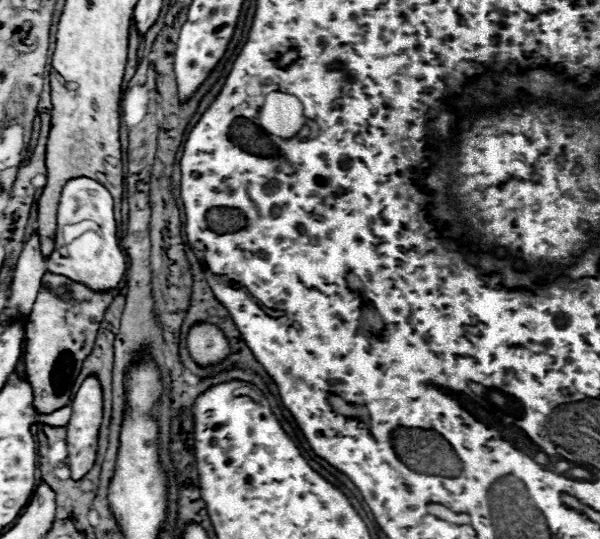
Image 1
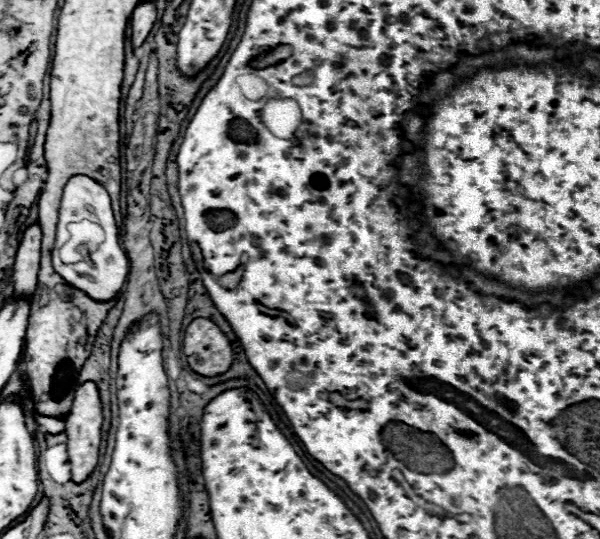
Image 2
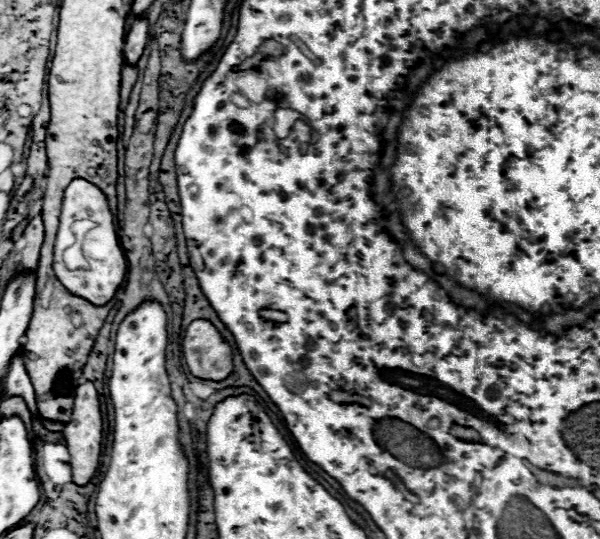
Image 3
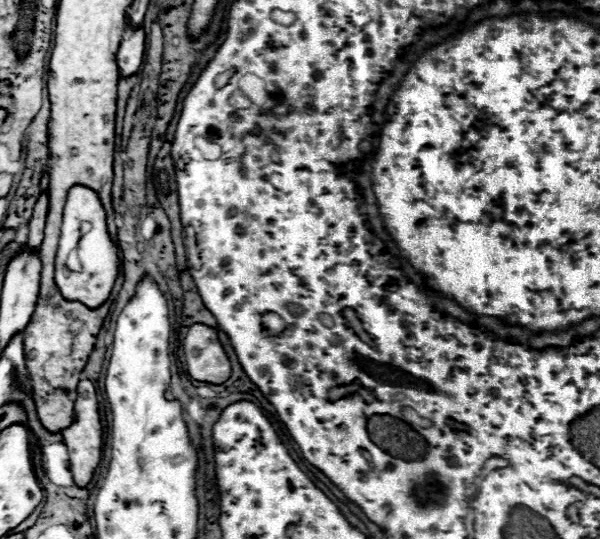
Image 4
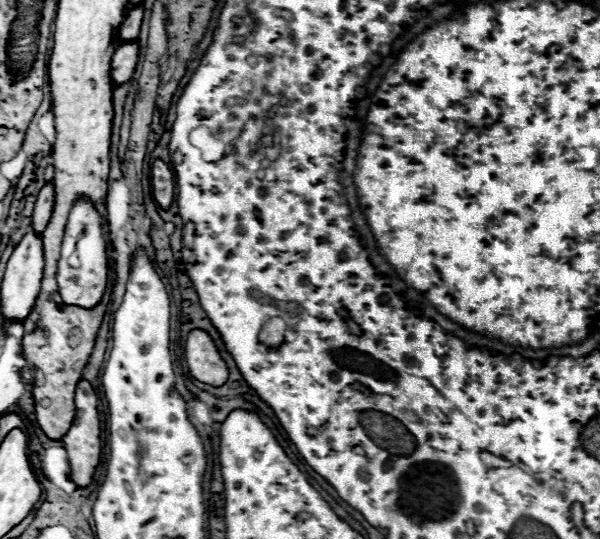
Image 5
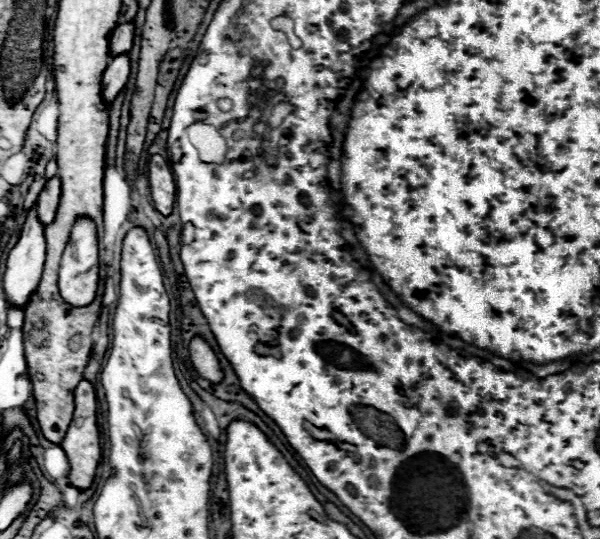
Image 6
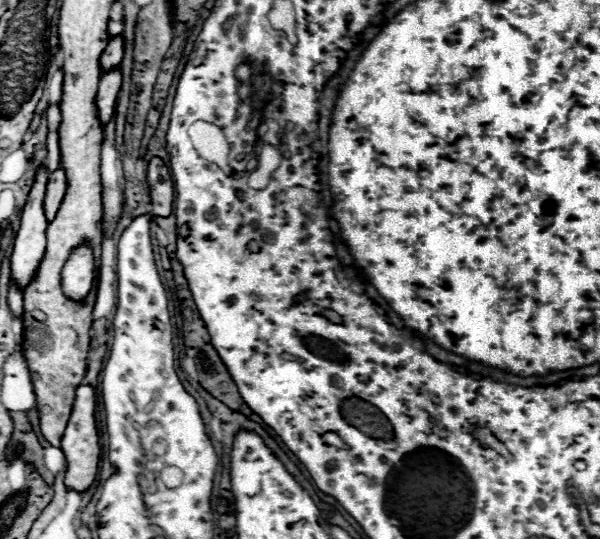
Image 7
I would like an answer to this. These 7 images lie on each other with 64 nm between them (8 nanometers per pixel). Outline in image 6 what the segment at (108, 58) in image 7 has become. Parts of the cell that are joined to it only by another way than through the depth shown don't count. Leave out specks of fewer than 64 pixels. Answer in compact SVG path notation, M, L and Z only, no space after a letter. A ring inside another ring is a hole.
M132 22L122 24L122 26L118 26L112 32L112 36L110 36L110 50L108 50L110 58L112 56L120 56L120 52L128 52L132 48L132 34L134 34Z

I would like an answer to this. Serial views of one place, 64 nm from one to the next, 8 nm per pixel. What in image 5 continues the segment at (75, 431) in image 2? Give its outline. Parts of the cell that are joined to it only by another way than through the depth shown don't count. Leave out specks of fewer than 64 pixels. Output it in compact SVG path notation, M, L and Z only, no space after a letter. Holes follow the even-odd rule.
M80 380L76 386L76 418L70 430L66 432L66 436L62 438L64 448L68 452L68 460L70 460L70 480L80 488L92 482L94 470L100 462L100 420L98 420L96 404L98 404L98 396L92 384L88 380Z

